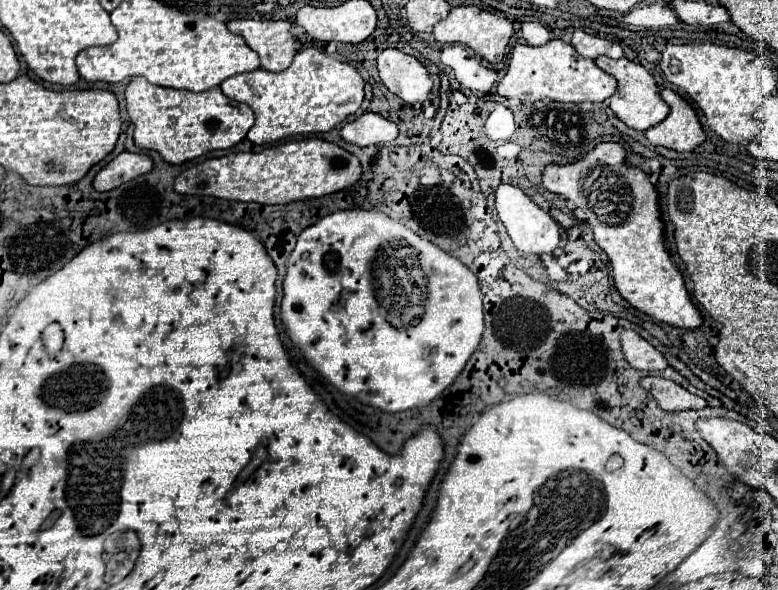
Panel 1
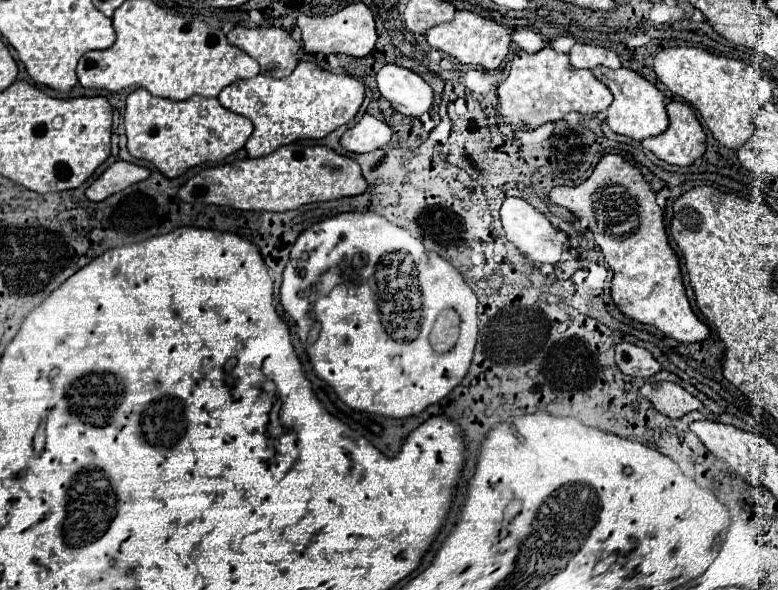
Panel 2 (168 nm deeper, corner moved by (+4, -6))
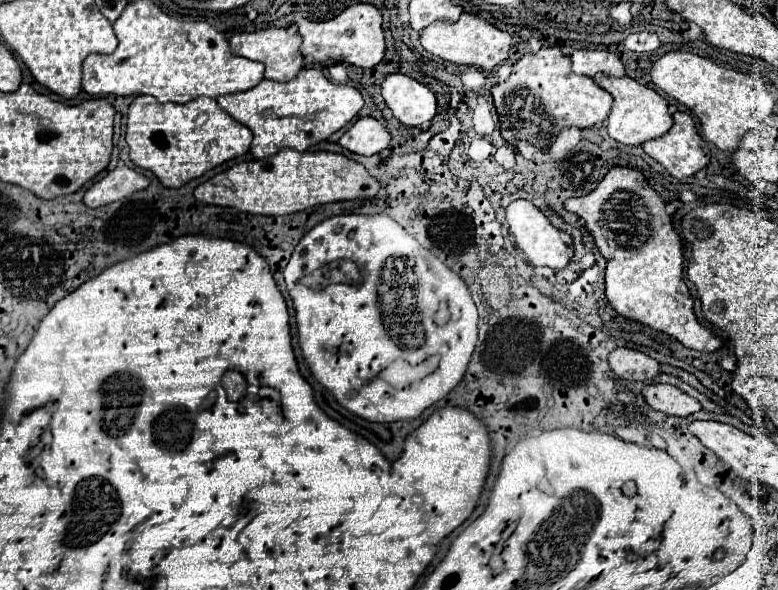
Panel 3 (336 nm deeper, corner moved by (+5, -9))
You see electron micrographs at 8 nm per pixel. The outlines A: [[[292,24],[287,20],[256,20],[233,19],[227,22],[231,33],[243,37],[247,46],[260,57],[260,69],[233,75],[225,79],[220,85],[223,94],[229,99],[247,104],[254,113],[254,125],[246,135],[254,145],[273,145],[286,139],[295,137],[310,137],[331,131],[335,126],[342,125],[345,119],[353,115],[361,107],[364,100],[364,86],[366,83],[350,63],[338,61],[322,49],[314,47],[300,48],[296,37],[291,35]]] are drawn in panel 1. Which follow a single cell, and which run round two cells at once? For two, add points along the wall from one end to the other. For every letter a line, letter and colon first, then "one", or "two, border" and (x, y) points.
A: two, border (300, 49), (295, 53), (292, 61), (282, 70), (271, 71), (260, 68)

